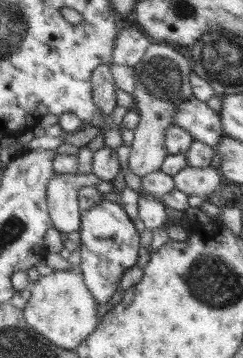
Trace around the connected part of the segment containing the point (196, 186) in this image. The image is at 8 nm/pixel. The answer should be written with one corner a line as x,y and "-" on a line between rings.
187,165
172,177
176,190
187,196
199,196
204,199
219,193
220,172
211,168
195,168

